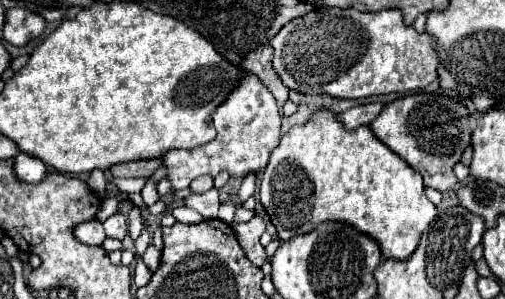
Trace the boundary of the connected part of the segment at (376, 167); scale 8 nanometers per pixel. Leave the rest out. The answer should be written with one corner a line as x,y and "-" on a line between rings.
319,108
305,124
293,126
281,138
281,144
271,152
269,164
263,172
259,200
281,240
305,234
325,220
341,220
377,240
383,258
405,260
409,254
413,254
421,234
437,216
435,204
425,196
423,178
419,172
413,172
403,158
397,158
397,154
393,154
369,126
347,130
337,118
339,116
331,110

